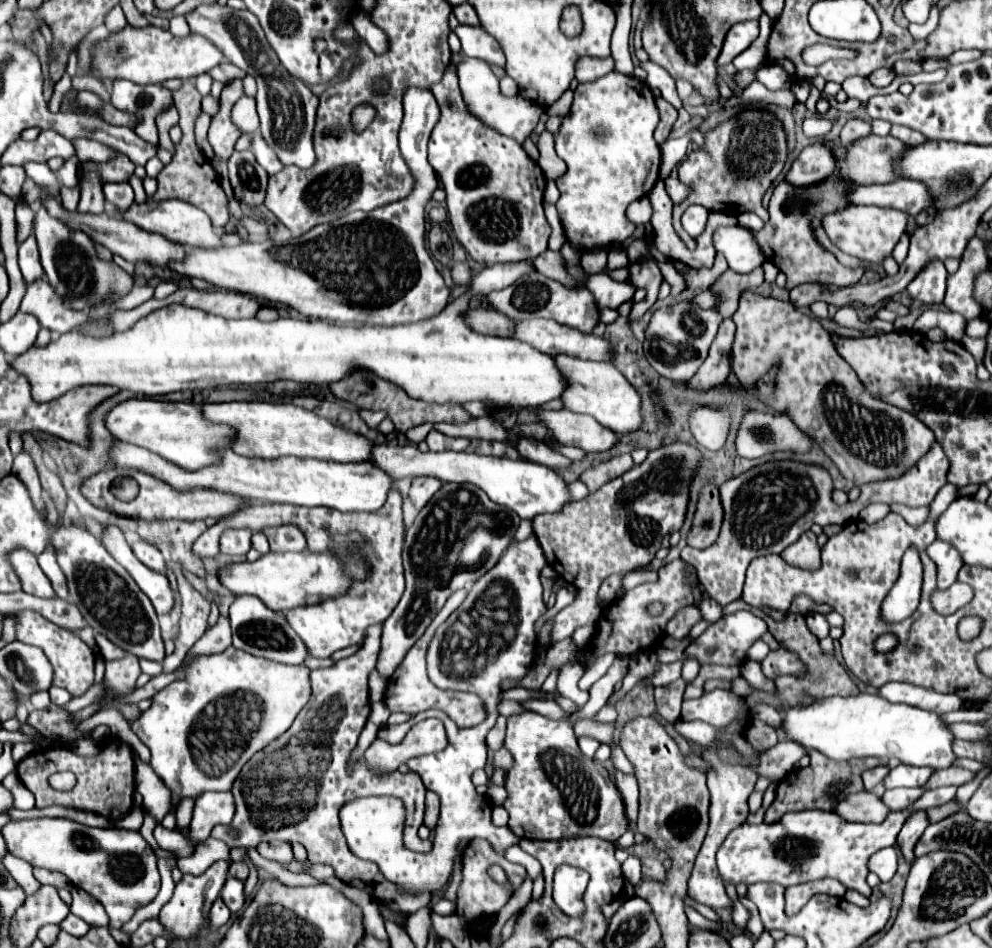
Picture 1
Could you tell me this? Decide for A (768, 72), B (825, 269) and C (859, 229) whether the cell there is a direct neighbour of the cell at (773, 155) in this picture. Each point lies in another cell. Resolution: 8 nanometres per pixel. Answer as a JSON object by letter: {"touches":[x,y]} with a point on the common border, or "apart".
{"A":"apart","B":{"touches":[768,215]},"C":"apart"}

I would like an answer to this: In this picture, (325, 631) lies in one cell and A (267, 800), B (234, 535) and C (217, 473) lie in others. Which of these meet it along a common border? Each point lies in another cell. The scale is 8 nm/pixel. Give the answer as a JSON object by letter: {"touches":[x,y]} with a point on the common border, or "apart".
{"A":{"touches":[365,632]},"B":{"touches":[231,527]},"C":{"touches":[327,506]}}

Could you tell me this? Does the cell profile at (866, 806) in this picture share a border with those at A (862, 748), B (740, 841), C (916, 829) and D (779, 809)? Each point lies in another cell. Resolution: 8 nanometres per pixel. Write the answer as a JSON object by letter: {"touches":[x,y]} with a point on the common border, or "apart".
{"A":"apart","B":{"touches":[860,821]},"C":"apart","D":{"touches":[846,796]}}

